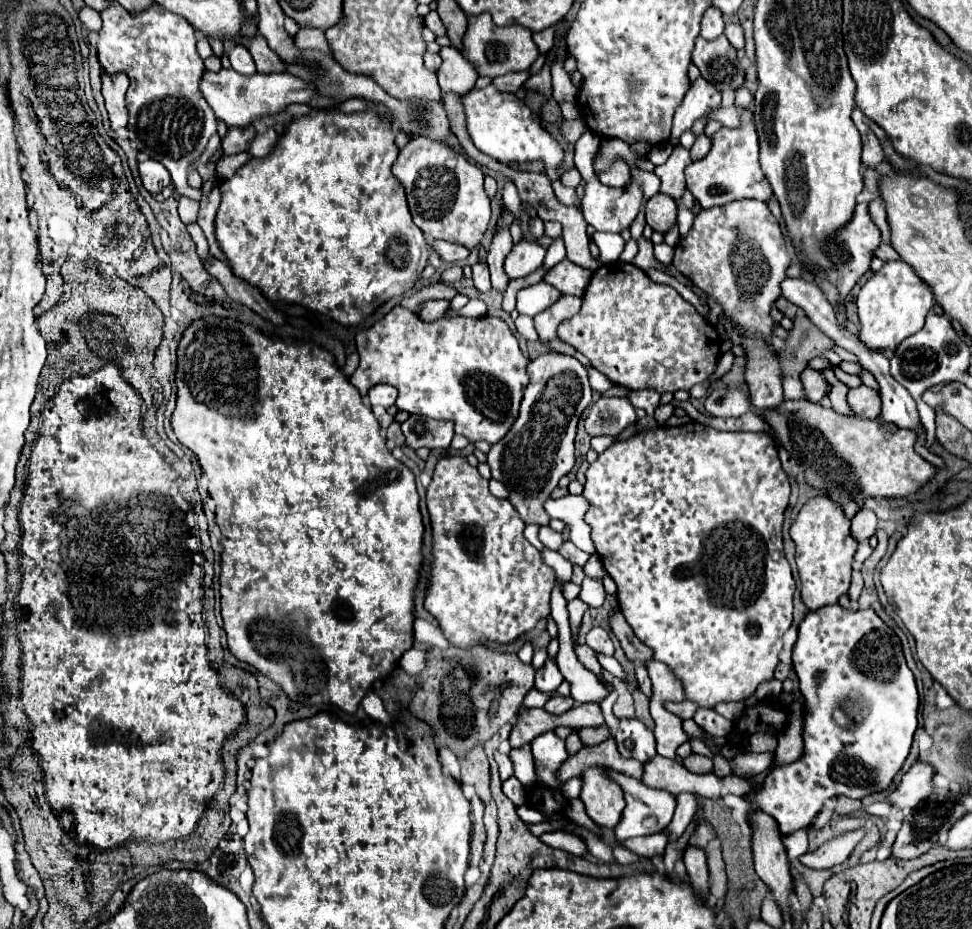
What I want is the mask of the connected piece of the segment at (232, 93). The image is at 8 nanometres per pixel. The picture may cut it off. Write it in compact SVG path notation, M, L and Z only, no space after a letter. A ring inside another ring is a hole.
M220 69L218 73L204 71L204 77L200 81L202 97L208 101L212 111L220 121L224 121L228 127L248 127L254 119L276 115L284 111L292 103L308 103L312 97L316 97L314 85L290 75L290 73L254 73L250 77L240 75L232 69Z

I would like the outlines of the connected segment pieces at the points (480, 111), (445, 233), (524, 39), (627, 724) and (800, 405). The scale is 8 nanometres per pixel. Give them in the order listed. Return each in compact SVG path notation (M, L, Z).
M488 85L484 89L472 87L466 95L460 97L460 101L464 105L466 131L482 153L486 153L502 163L506 163L506 161L524 163L524 161L542 159L546 165L546 175L550 177L552 173L556 173L556 169L564 157L564 151L550 137L550 133L546 133L542 129L540 119L524 105L524 101L520 101L512 93L498 91L494 85Z
M416 137L400 151L392 173L402 183L412 219L424 237L444 239L466 249L474 249L482 241L490 221L490 199L484 193L484 173L474 161L444 143Z
M480 13L480 15L468 17L468 29L464 33L462 55L476 67L478 75L498 77L498 75L516 73L516 71L528 71L540 53L536 43L532 41L532 31L524 29L522 25L498 27L488 13Z
M622 719L616 733L618 751L622 757L638 759L642 763L650 761L656 755L654 733L638 719Z
M806 399L784 401L778 409L760 411L760 415L776 431L780 445L804 469L806 483L824 491L838 505L856 501L862 509L870 497L908 497L922 489L936 473L936 467L914 451L916 433L912 429L840 415L832 407L822 407Z

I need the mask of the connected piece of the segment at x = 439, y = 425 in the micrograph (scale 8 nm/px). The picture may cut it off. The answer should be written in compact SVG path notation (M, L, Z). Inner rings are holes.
M410 415L404 423L400 423L400 429L406 437L406 445L412 449L448 449L454 437L452 421L436 421L420 415Z

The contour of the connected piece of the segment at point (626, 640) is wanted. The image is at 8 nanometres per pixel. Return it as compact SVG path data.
M614 609L614 613L610 615L610 629L618 637L618 641L620 641L620 645L622 645L628 659L642 661L642 663L652 659L652 651L634 635L632 627L626 623L620 609Z

